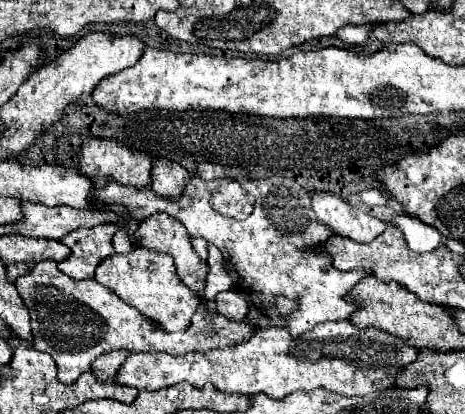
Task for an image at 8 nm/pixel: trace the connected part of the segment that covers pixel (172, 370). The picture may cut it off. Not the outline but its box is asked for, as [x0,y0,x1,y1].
[114,320,418,398]

